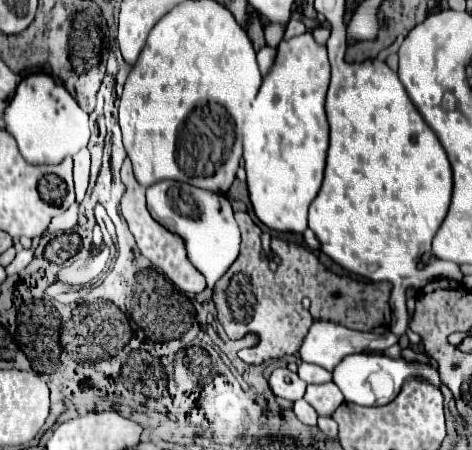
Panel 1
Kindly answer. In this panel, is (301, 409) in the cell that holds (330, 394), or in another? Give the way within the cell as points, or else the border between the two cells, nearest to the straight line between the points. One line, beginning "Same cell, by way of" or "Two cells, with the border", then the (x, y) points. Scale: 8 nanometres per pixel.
Two cells, with the border (304, 398), (316, 410), (316, 413), (319, 416)

